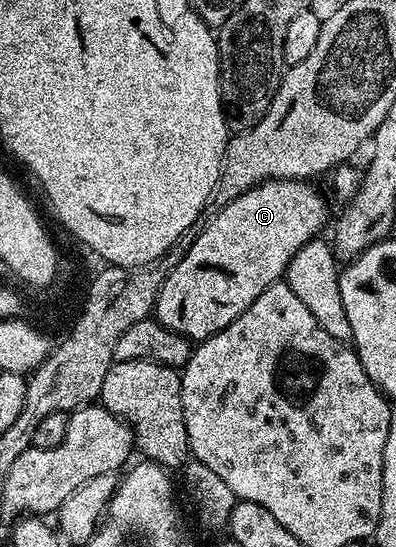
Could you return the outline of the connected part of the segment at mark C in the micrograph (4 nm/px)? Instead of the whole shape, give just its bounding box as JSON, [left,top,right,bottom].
[155,179,329,343]

